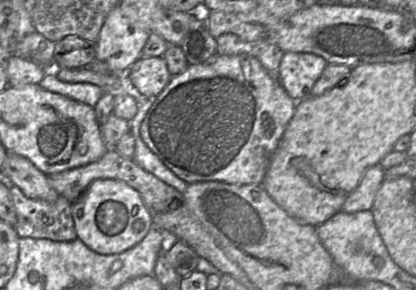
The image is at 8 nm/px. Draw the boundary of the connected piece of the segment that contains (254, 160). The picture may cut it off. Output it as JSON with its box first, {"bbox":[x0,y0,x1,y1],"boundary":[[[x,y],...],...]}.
{"bbox":[140,54,296,185],"boundary":[[[215,54],[203,63],[188,65],[184,71],[172,76],[164,89],[153,99],[153,103],[141,122],[140,135],[149,149],[180,179],[191,184],[200,181],[220,181],[234,185],[261,184],[276,151],[283,133],[291,120],[296,107],[279,80],[273,79],[260,61],[248,54],[219,55]]]}

